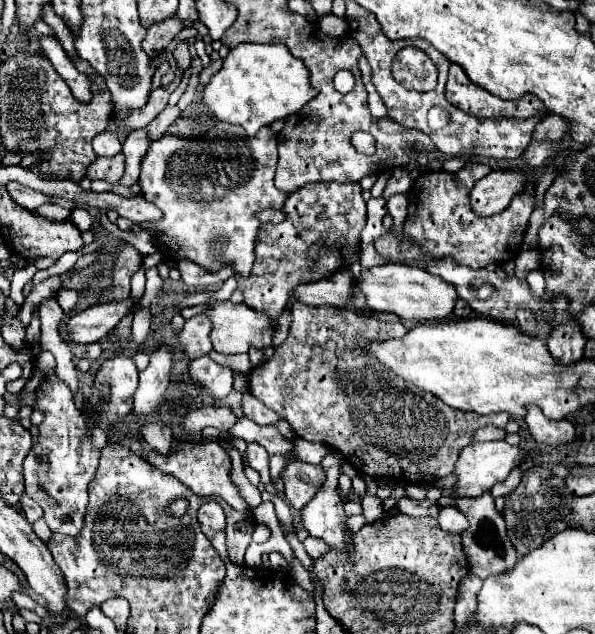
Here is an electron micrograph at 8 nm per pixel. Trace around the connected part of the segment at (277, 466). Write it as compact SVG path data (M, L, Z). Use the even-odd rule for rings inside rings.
M273 455L270 457L269 466L271 475L271 486L273 486L275 478L280 475L287 463L287 458L284 456Z

